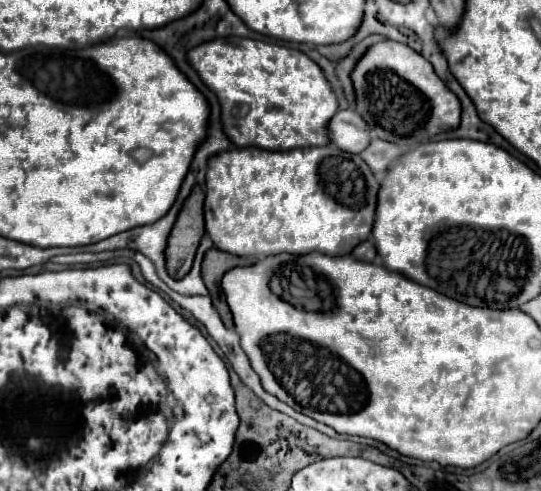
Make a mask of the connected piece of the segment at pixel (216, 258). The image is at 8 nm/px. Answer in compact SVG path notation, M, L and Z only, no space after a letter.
M211 249L207 251L205 259L203 259L203 269L201 269L201 275L203 275L203 281L209 289L209 295L211 295L211 301L217 309L217 313L221 315L223 323L227 325L227 329L233 329L233 315L231 315L231 309L225 301L225 293L221 289L221 279L227 271L235 269L235 267L249 267L249 265L255 265L255 257L237 257L237 255L231 255L231 253L223 253L219 249Z

